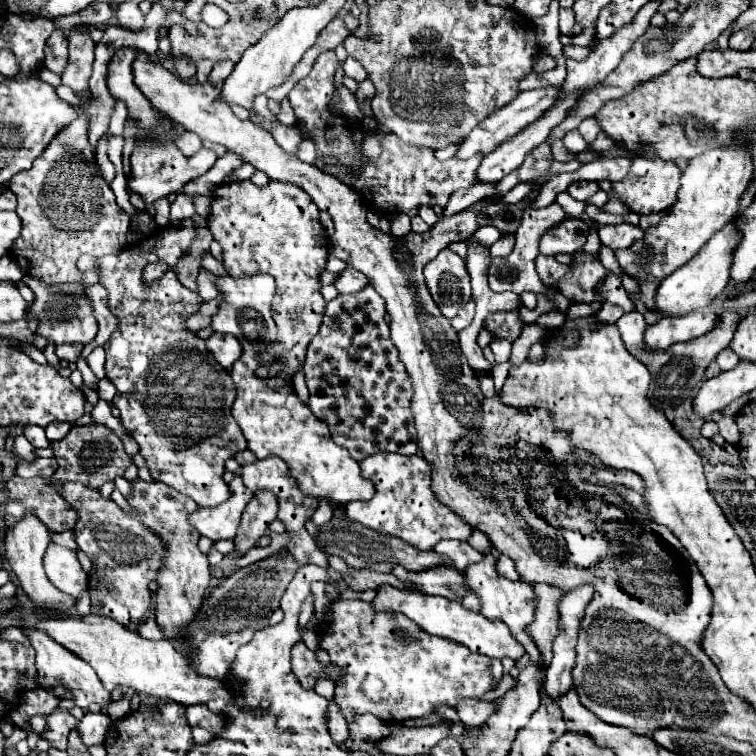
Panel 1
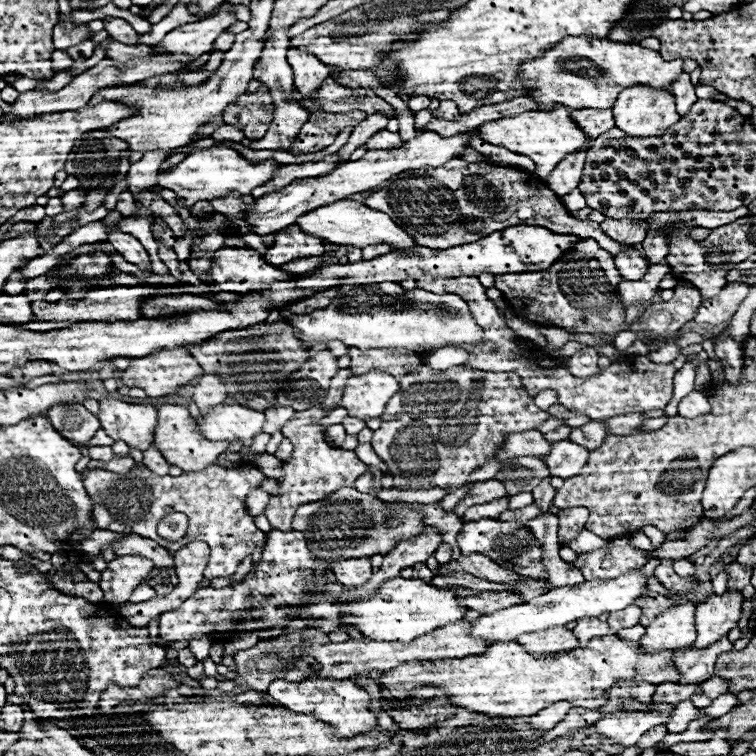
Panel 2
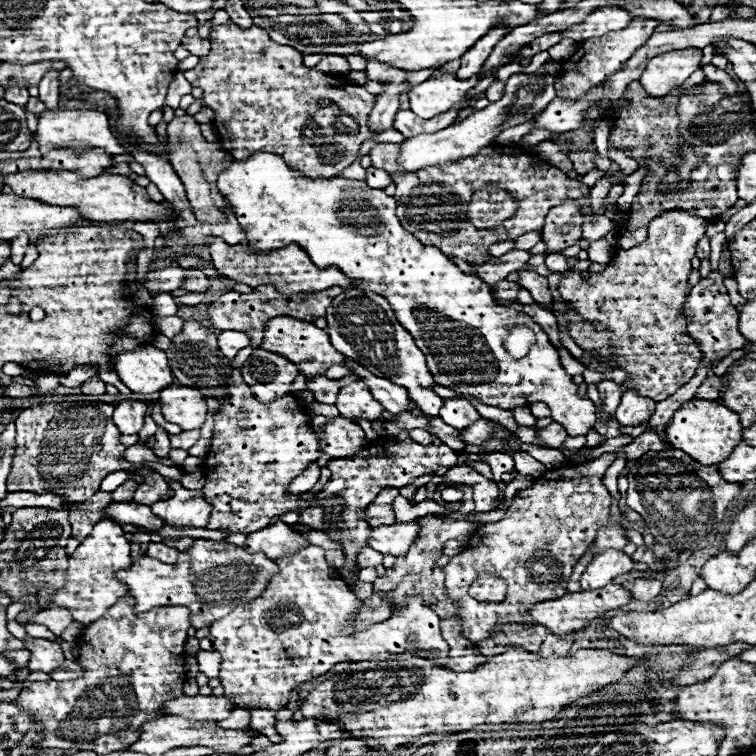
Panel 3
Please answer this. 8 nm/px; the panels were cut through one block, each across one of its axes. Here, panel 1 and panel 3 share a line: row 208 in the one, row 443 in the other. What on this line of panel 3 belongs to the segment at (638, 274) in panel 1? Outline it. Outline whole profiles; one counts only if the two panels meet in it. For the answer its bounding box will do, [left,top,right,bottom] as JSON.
[666,398,742,466]

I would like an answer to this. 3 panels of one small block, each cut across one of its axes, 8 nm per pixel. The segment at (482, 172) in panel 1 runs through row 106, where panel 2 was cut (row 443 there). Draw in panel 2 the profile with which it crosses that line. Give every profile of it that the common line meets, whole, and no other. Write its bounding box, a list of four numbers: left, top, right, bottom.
[542,440,588,480]

